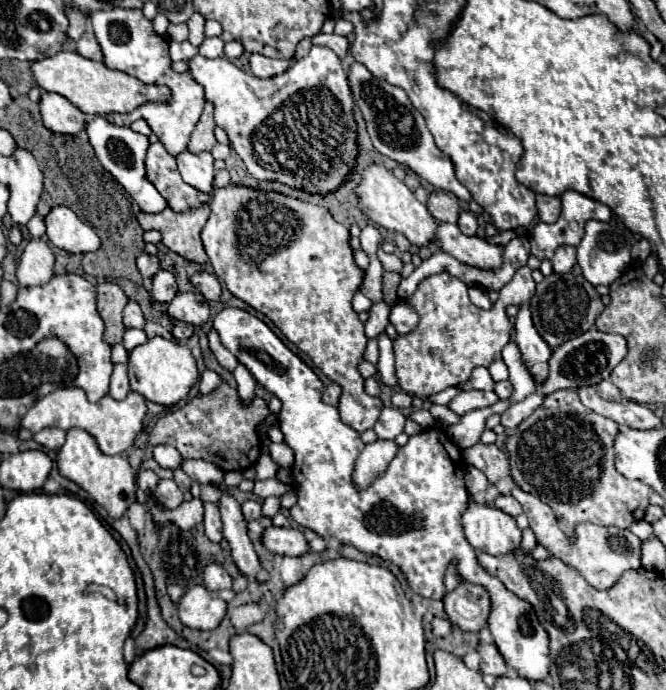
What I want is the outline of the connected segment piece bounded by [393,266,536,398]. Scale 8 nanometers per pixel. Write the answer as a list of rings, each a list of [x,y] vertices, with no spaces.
[[[521,266],[511,282],[503,286],[503,296],[495,302],[493,310],[485,312],[471,304],[467,286],[451,274],[435,274],[419,284],[407,304],[419,314],[419,326],[411,334],[397,334],[395,348],[395,374],[399,388],[407,394],[429,398],[449,386],[457,386],[469,380],[473,368],[483,364],[489,368],[493,360],[501,360],[501,350],[511,338],[511,322],[505,314],[505,306],[529,303],[535,294],[536,283],[531,278],[531,268]]]

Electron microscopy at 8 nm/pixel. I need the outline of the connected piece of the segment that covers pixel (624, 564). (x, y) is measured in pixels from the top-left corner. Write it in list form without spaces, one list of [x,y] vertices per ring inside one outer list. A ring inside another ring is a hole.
[[[513,488],[511,494],[517,498],[517,502],[523,506],[523,512],[529,516],[529,528],[535,532],[535,538],[539,544],[551,550],[553,556],[557,556],[561,562],[567,566],[579,570],[579,574],[597,590],[611,588],[619,576],[629,570],[629,568],[639,568],[641,566],[641,540],[631,534],[631,530],[619,530],[617,526],[595,526],[589,522],[583,522],[575,526],[573,538],[563,534],[559,526],[559,518],[555,518],[555,510],[535,498],[533,494],[527,494],[519,488]]]

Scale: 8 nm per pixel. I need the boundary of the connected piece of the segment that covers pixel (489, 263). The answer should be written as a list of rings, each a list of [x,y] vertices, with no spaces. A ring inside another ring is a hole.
[[[439,224],[437,236],[439,242],[435,242],[435,246],[463,264],[481,270],[499,270],[499,266],[503,266],[503,244],[491,244],[479,236],[465,236],[457,224]]]

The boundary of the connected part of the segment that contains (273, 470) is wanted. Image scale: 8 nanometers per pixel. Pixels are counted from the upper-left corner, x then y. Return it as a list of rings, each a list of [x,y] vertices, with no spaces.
[[[261,454],[257,464],[255,464],[255,478],[253,480],[267,480],[267,478],[275,478],[277,476],[277,468],[275,462],[267,456],[267,454]]]

